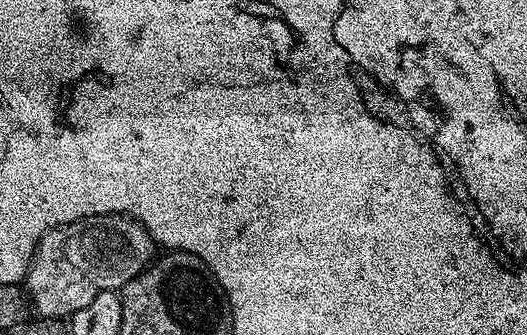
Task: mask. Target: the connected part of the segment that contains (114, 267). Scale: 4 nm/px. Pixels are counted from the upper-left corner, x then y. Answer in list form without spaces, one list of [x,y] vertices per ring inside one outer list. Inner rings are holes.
[[[95,215],[55,227],[40,238],[28,265],[26,294],[31,310],[46,319],[76,315],[78,309],[86,309],[98,293],[119,292],[125,287],[153,262],[152,250],[152,236],[126,215]]]

